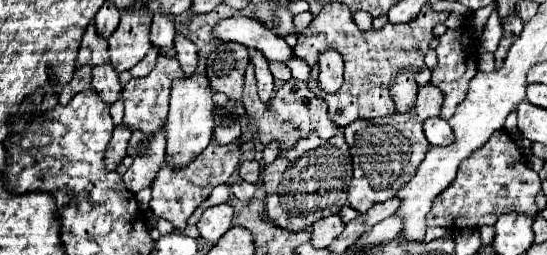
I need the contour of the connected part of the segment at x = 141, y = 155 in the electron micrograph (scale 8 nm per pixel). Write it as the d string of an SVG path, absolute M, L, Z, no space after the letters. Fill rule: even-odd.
M164 128L154 138L148 138L144 132L132 134L128 144L128 156L134 158L134 164L122 176L130 192L140 192L142 188L148 188L154 182L160 166L164 164L164 148L166 148Z

